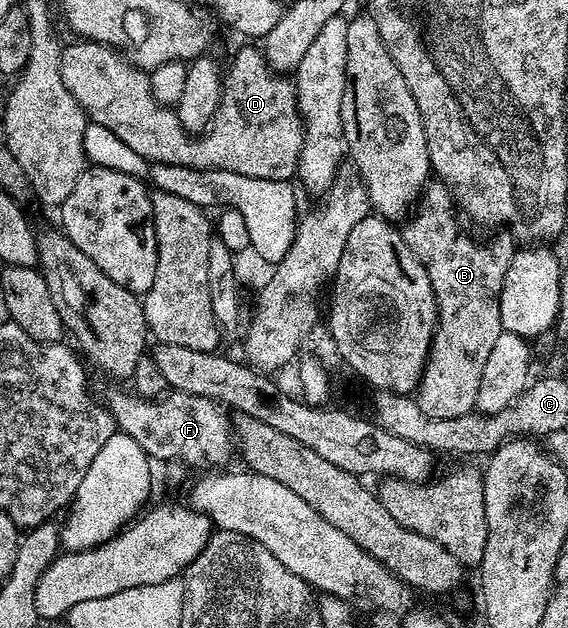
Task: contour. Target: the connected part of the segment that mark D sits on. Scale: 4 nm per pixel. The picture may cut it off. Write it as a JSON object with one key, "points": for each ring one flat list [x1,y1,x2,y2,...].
{"points":[[83,38,75,41,77,44,65,43,60,49,60,69,62,70,62,82,66,82,66,90,70,90,70,94,74,94,74,98,78,102,78,106,82,106,82,110,88,116,89,121,106,126,107,129,126,142,131,150,140,154,142,158,154,163,170,163,174,166,184,166,190,168,221,168,222,170,233,171,237,174,250,175,252,178,264,179,280,179,291,181,297,175,300,166,300,155,302,154,302,142,304,141,304,120,300,117,300,107,296,101,296,85,287,75,276,72,266,62,263,51,259,47,244,48,232,60,232,65,226,68,222,76,222,91,220,94,220,111,216,117,212,119,212,123,207,129,199,134,187,132,182,126,182,122,176,116,175,111,167,104,160,104,158,98,154,98,152,87,150,86,150,75,143,68,136,68,132,65,131,59,124,60,119,51,110,48,106,44,96,44,92,40]]}

